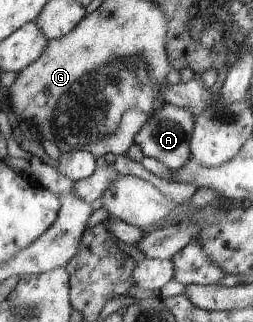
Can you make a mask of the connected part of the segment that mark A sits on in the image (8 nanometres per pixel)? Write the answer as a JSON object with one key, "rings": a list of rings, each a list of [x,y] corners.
{"rings":[[[162,102],[149,116],[149,120],[134,138],[134,144],[141,148],[144,156],[155,158],[171,171],[179,170],[191,158],[191,140],[195,130],[194,114],[185,107]]]}

